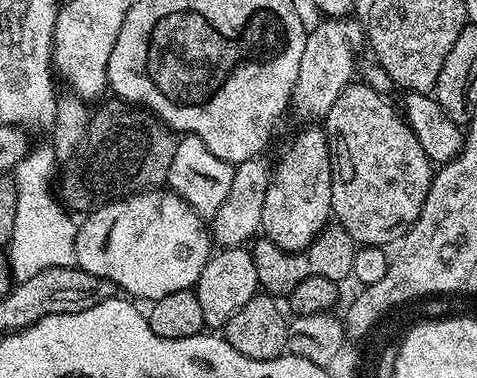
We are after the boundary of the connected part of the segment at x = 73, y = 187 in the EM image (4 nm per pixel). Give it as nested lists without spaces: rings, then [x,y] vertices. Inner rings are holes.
[[[104,100],[104,105],[90,114],[85,144],[81,149],[83,165],[68,164],[64,168],[68,169],[63,173],[63,182],[57,185],[62,204],[79,215],[134,193],[166,186],[173,151],[177,151],[176,134],[154,113],[126,101],[110,100]]]

